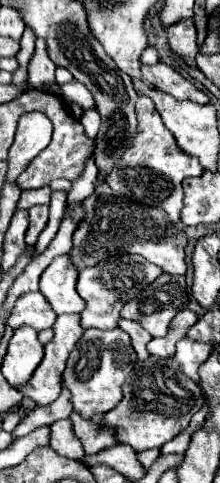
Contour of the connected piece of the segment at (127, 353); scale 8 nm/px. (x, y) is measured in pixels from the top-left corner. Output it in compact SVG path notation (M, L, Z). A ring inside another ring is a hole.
M88 328L84 336L76 342L70 352L66 370L64 370L64 386L72 392L72 404L78 414L84 418L100 418L108 410L112 410L122 398L122 384L130 370L136 364L136 352L132 348L130 336L120 330L96 330Z

